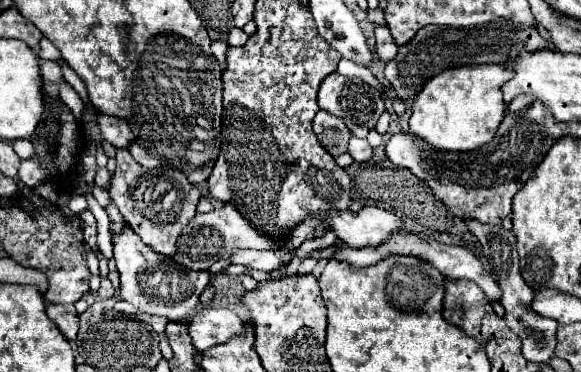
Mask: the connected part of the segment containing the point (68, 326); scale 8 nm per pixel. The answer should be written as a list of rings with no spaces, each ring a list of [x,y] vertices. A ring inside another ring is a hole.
[[[47,305],[47,315],[51,321],[57,323],[57,327],[61,329],[61,333],[73,341],[77,337],[77,329],[79,329],[79,313],[75,311],[75,305]]]

